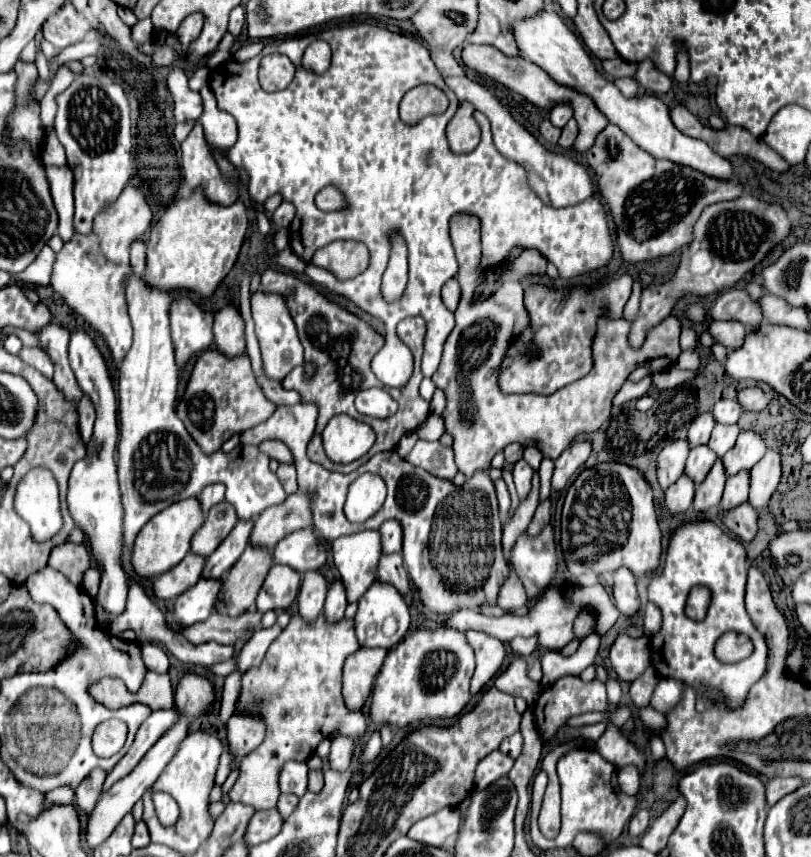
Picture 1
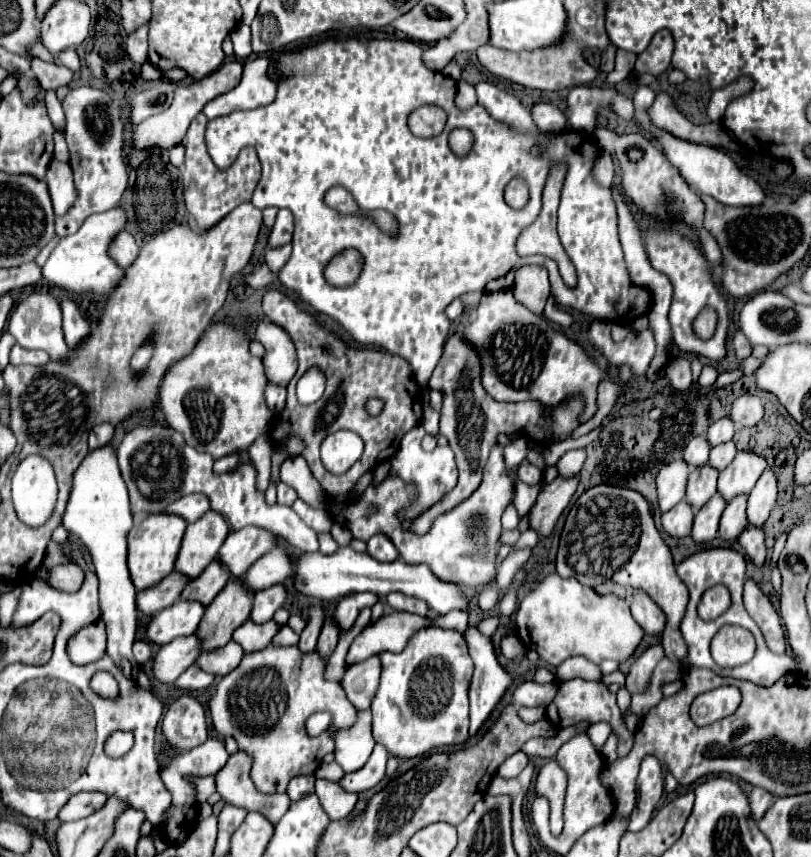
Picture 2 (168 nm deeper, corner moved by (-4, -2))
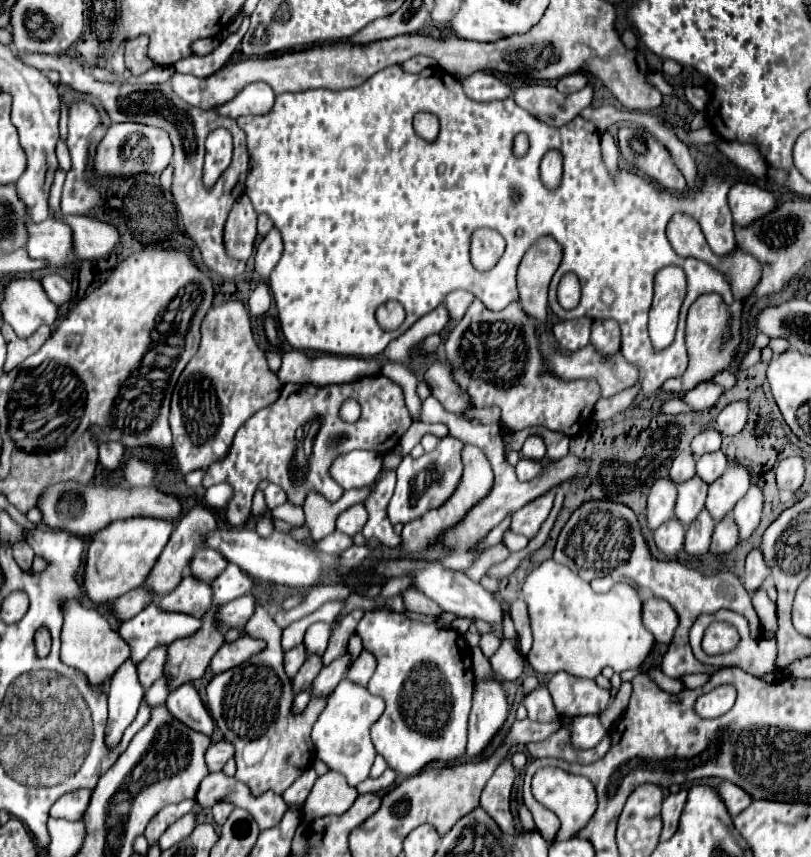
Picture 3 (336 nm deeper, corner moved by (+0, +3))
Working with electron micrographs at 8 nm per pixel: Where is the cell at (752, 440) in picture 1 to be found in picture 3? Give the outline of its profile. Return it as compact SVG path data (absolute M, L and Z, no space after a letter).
M731 463L725 473L709 485L709 495L707 495L707 511L711 513L713 521L719 523L723 517L731 513L735 503L747 493L751 487L749 471L743 465Z

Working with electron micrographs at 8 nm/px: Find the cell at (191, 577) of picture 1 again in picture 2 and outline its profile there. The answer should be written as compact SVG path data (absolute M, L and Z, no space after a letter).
M171 572L167 578L157 582L155 586L149 586L147 590L141 590L137 594L137 608L143 614L157 614L159 610L165 610L175 600L179 600L183 586L187 586L189 578L179 572Z

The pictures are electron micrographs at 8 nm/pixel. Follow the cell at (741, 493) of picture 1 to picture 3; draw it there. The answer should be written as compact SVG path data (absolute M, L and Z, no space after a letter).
M725 517L721 523L715 525L709 551L713 555L727 555L737 545L737 537L739 537L739 531L735 527L735 521L731 517Z

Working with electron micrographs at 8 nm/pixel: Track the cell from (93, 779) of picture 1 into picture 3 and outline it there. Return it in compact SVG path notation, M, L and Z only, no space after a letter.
M77 789L73 793L67 793L59 801L55 801L55 805L51 807L51 817L79 821L89 805L89 799L91 799L89 789Z

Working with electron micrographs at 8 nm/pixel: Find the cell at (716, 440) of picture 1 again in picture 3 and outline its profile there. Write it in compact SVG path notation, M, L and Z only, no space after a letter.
M717 451L717 453L707 453L707 455L703 455L703 457L697 461L697 475L699 475L707 485L711 485L717 477L723 475L723 471L727 469L727 465L729 465L729 461L727 461L727 457L725 457L721 451Z

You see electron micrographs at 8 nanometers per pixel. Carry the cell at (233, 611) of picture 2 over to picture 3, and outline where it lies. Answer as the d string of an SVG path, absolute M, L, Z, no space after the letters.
M211 609L203 617L203 629L191 637L183 637L173 641L167 647L167 663L165 663L165 677L171 681L171 691L187 681L201 679L205 669L209 667L211 657L223 645L223 635L217 631L215 625L215 611Z

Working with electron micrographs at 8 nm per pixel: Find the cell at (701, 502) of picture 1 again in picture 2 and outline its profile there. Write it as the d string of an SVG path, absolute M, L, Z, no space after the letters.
M717 492L701 510L697 510L695 522L693 522L693 532L691 532L695 542L709 542L715 538L719 518L721 518L725 506L727 506L727 502L723 502L723 496Z

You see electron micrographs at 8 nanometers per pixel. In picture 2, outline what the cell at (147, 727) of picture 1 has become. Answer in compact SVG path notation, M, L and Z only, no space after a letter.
M189 694L179 696L161 720L163 742L179 748L191 750L207 740L207 722L203 706Z

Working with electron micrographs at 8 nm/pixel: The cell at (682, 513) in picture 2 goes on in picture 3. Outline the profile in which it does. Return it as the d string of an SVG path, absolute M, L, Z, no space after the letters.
M675 519L667 521L655 531L655 545L665 555L665 559L677 555L677 551L683 547L683 539L685 539L685 527Z

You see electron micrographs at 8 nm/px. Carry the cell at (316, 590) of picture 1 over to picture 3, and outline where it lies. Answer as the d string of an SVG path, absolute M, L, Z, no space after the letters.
M299 645L291 651L285 653L285 659L283 659L283 667L285 667L285 673L289 679L295 677L295 673L299 671L299 667L305 663L305 647Z

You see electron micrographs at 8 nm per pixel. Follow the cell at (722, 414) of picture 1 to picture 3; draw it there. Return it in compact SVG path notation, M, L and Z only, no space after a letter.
M705 429L691 441L691 453L695 459L699 459L703 453L719 451L719 447L721 447L721 435L715 429Z

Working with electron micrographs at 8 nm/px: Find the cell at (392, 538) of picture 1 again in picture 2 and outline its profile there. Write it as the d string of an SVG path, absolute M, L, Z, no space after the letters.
M375 534L367 542L367 554L379 562L393 562L399 558L399 552L395 550L393 542L385 534Z

